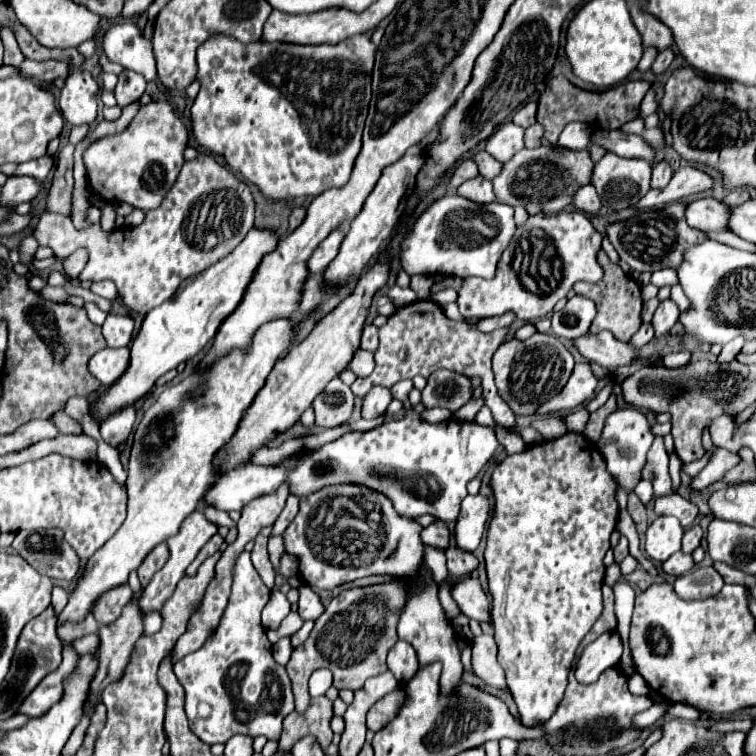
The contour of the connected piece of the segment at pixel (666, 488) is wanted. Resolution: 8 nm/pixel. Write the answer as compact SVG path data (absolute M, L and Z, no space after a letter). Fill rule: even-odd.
M655 437L655 441L647 453L647 463L641 471L641 477L649 479L653 483L655 497L663 497L663 495L673 493L667 465L669 465L669 457L667 457L667 451L663 445L663 437Z

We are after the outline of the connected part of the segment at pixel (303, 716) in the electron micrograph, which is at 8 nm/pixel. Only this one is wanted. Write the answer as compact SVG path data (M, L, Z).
M315 697L309 701L309 707L305 713L289 713L285 717L285 731L279 739L279 751L287 753L289 747L301 739L301 735L315 735L321 743L321 747L327 747L333 739L333 731L329 727L329 721L333 717L331 701L327 697Z

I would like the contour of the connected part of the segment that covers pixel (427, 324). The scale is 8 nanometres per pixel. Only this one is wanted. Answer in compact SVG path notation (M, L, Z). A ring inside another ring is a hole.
M415 301L413 305L397 309L387 323L379 329L379 347L375 351L375 371L369 377L355 379L351 391L357 397L365 397L373 385L391 387L401 379L413 379L415 375L429 377L437 369L451 369L469 377L481 377L483 381L483 397L485 405L491 409L495 419L495 431L503 433L511 439L521 439L515 415L509 411L507 403L497 395L493 373L491 373L491 357L497 347L503 343L507 329L495 333L481 333L479 329L467 325L465 321L451 321L443 309L433 301Z

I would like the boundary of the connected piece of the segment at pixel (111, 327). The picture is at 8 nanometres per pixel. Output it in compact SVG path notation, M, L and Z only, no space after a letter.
M107 315L107 321L103 323L103 337L109 347L127 347L133 337L133 319L125 315Z

